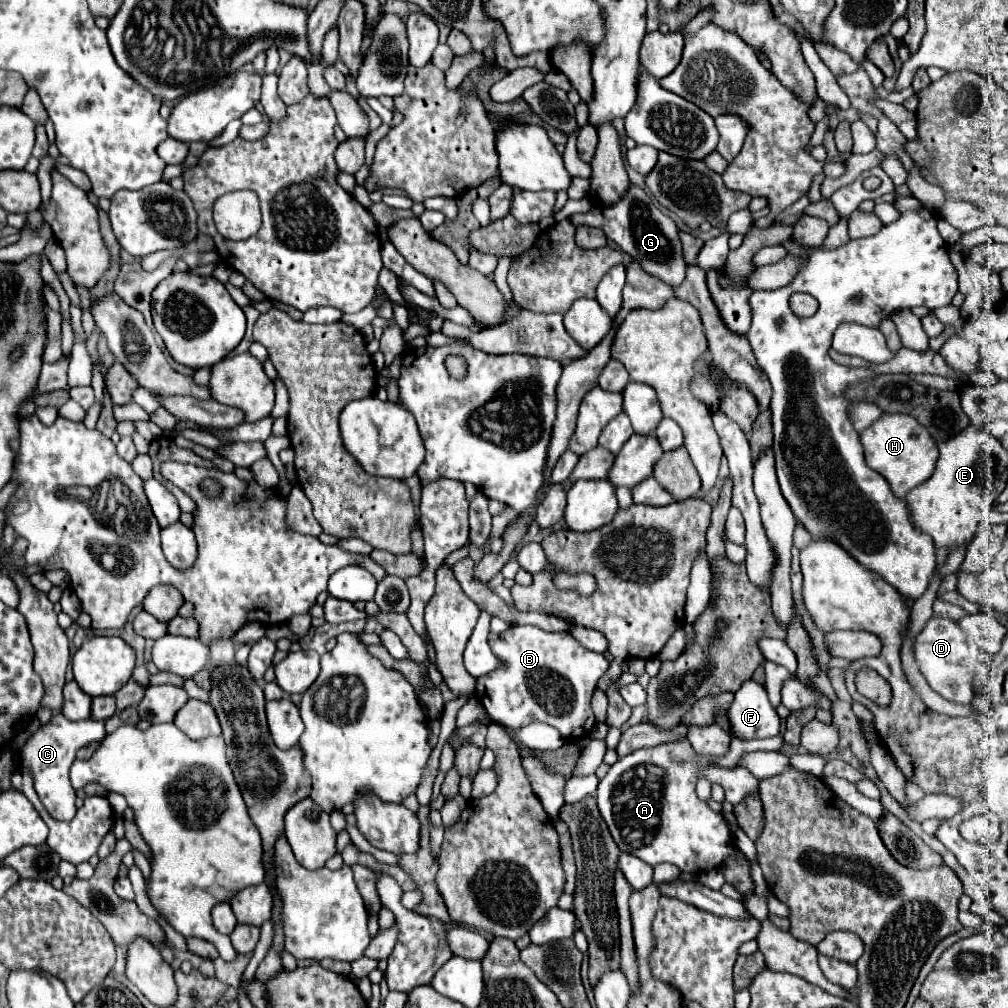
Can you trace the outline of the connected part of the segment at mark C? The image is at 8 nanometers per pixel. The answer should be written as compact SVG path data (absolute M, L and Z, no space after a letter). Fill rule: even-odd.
M54 714L46 726L40 726L28 742L20 750L22 764L30 768L34 776L34 788L48 810L48 814L56 820L72 820L76 814L76 790L68 780L68 770L76 758L76 752L92 742L104 740L106 730L102 720L80 720L70 722L62 714Z

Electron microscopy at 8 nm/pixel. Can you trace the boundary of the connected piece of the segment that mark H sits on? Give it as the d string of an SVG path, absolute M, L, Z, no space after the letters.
M884 414L860 436L864 436L866 464L888 480L890 490L898 498L904 498L908 490L922 484L928 476L932 476L936 468L939 458L937 445L934 440L930 440L930 432L926 432L926 428L922 428L922 424L918 424L918 420L910 416Z

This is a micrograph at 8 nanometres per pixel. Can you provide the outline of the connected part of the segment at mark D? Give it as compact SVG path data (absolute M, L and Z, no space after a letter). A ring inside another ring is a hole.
M932 616L926 626L920 630L916 636L916 646L914 646L914 658L924 674L926 682L934 692L938 692L942 698L954 702L954 704L970 704L974 698L970 678L966 676L966 668L970 664L968 660L968 644L966 644L966 634L958 628L954 620L948 618L938 618Z

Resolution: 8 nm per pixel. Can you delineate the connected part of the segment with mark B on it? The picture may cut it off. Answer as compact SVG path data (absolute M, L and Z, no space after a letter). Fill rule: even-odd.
M510 626L502 634L492 634L490 648L502 664L478 678L476 698L480 704L484 702L494 722L520 728L538 720L558 728L562 738L590 734L596 724L590 702L596 682L608 668L608 660L602 654L582 648L568 632L552 634L536 626Z

